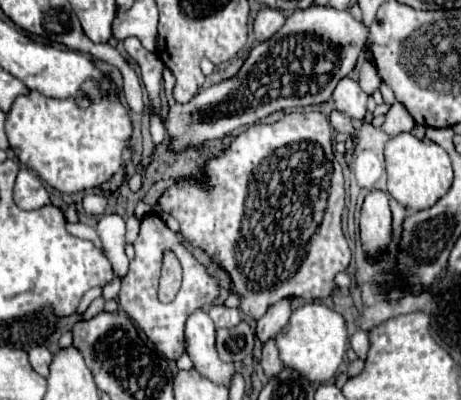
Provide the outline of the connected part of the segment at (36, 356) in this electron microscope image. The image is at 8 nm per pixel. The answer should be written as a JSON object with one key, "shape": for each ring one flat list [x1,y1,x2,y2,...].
{"shape":[[34,347,28,351,28,359,30,359,30,365,34,367,36,373,40,373,42,377,48,377,50,373,50,363,52,363,52,353,46,349,46,347]]}

